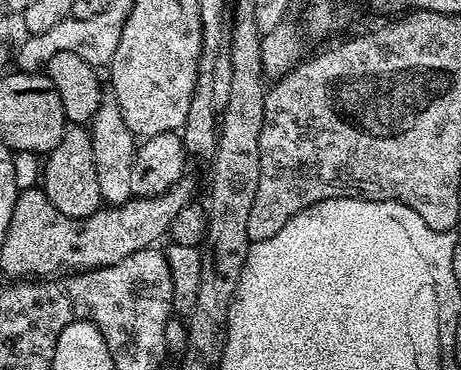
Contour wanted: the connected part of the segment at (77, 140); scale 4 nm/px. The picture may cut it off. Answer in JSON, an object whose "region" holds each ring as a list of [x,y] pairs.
{"region":[[[69,125],[60,142],[44,160],[42,189],[62,217],[84,218],[102,204],[90,132],[83,125]]]}

